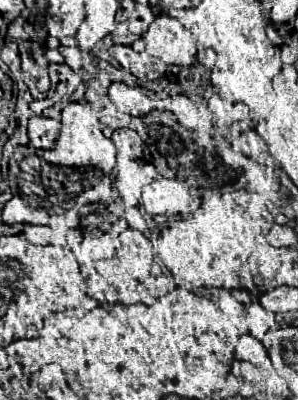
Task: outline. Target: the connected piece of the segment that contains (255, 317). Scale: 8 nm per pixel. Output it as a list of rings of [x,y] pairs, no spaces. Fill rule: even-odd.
[[[250,303],[244,309],[244,321],[250,329],[250,335],[260,341],[264,337],[264,333],[268,333],[272,327],[278,327],[282,323],[282,319],[278,319],[274,313],[264,311],[258,303]]]

